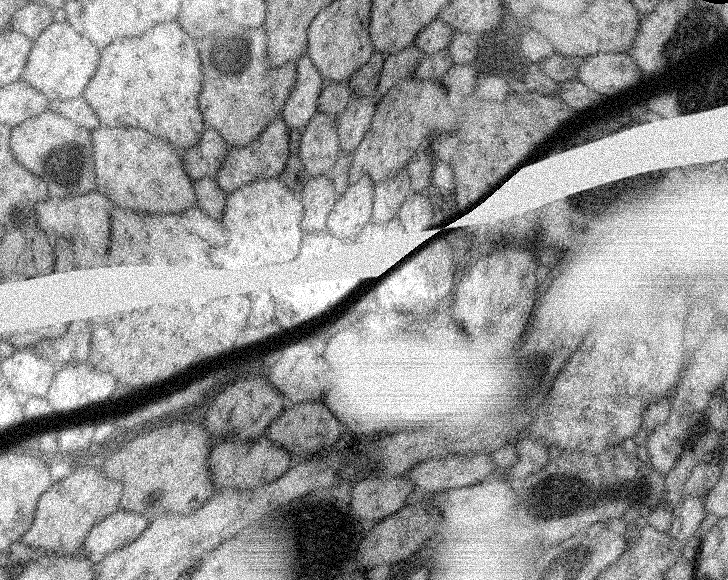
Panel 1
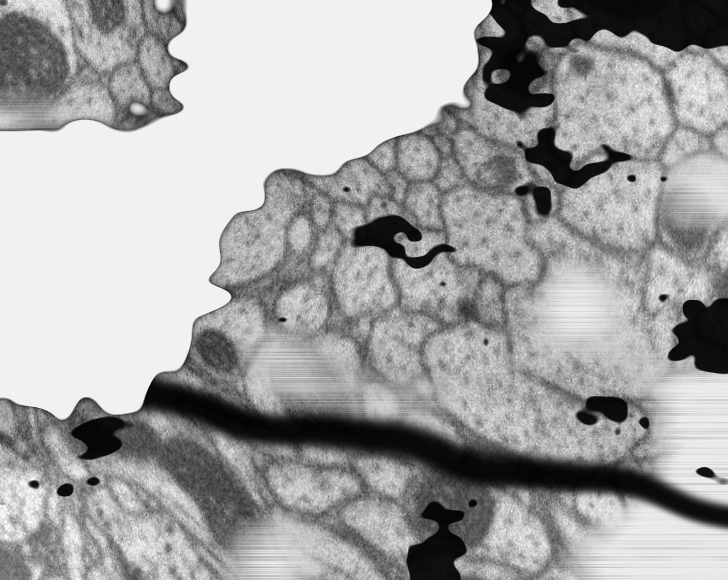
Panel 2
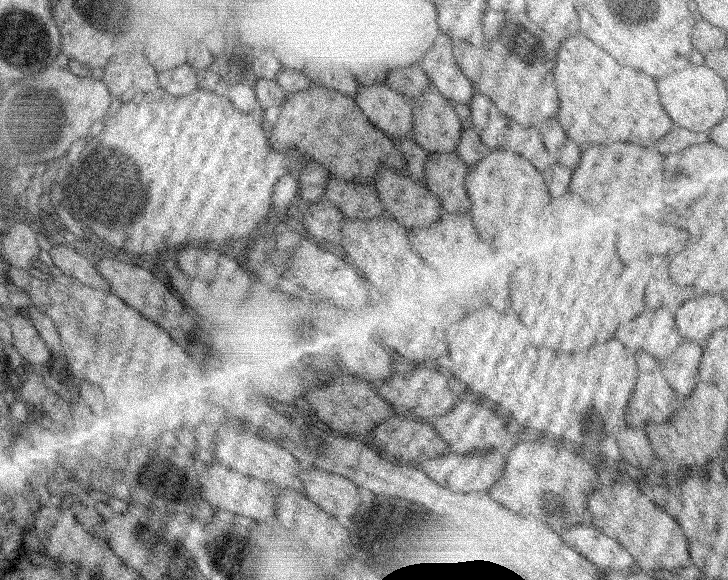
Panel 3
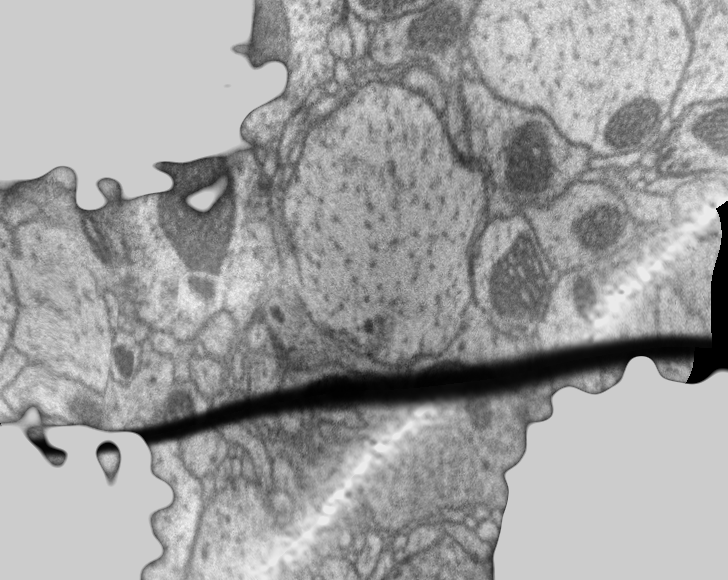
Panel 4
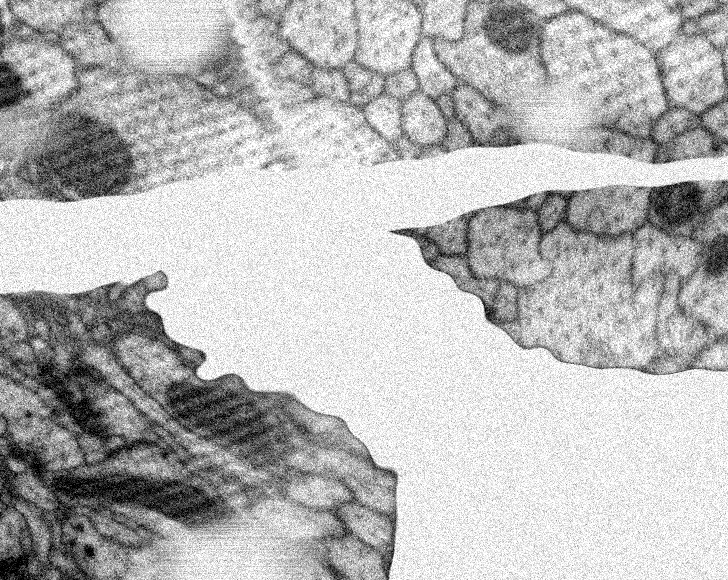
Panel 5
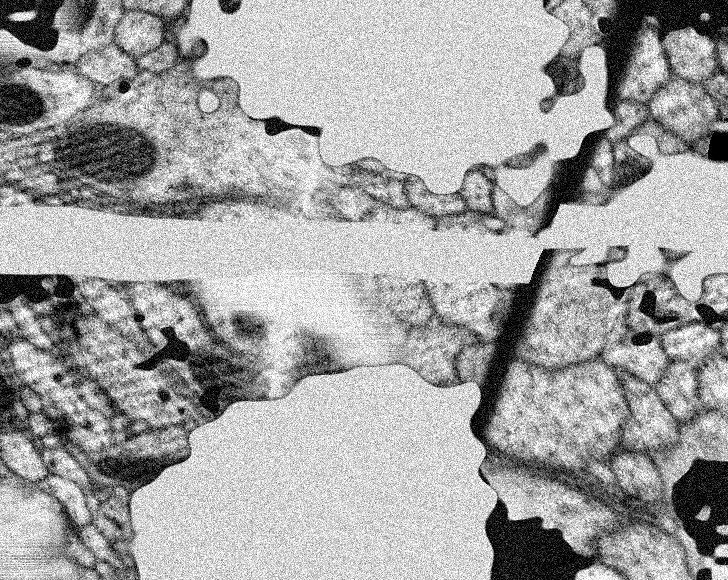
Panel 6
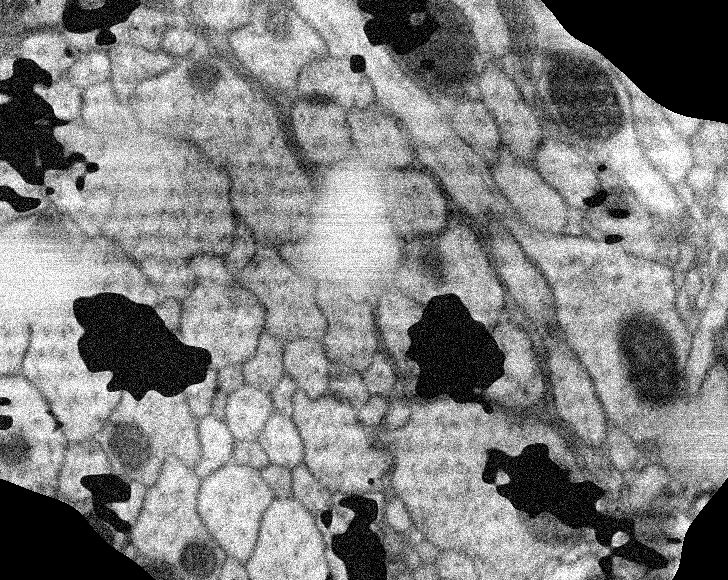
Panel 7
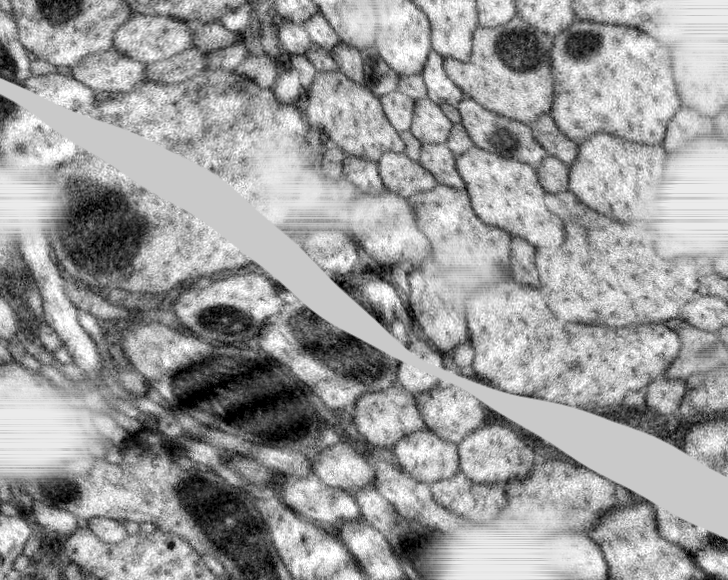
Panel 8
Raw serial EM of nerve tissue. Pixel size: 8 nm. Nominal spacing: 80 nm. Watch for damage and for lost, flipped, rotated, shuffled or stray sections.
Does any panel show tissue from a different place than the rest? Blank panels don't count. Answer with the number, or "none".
4

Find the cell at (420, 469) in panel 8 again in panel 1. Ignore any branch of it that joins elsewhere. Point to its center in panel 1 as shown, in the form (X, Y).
(301, 430)

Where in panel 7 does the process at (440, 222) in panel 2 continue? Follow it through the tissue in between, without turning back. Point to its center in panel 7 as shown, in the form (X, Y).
(265, 369)

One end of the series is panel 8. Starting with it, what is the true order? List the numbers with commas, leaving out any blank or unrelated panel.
8, 2, 5, 6, 1, 3, 7

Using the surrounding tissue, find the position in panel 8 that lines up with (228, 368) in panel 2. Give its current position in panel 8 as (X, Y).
(236, 329)

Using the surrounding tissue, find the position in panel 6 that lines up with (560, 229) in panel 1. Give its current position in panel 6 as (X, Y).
(160, 186)

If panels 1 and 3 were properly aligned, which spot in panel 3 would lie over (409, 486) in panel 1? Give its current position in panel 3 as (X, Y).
(311, 485)

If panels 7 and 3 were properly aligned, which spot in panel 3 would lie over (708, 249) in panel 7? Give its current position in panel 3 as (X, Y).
(63, 469)

